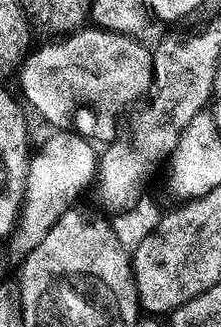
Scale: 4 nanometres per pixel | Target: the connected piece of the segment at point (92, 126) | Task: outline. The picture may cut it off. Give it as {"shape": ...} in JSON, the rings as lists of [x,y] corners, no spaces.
{"shape":[[[83,27],[59,41],[59,45],[27,52],[16,77],[22,84],[25,104],[58,129],[74,120],[80,136],[113,142],[118,112],[125,105],[133,106],[133,101],[151,88],[153,52],[146,50],[141,40],[97,27]]]}

